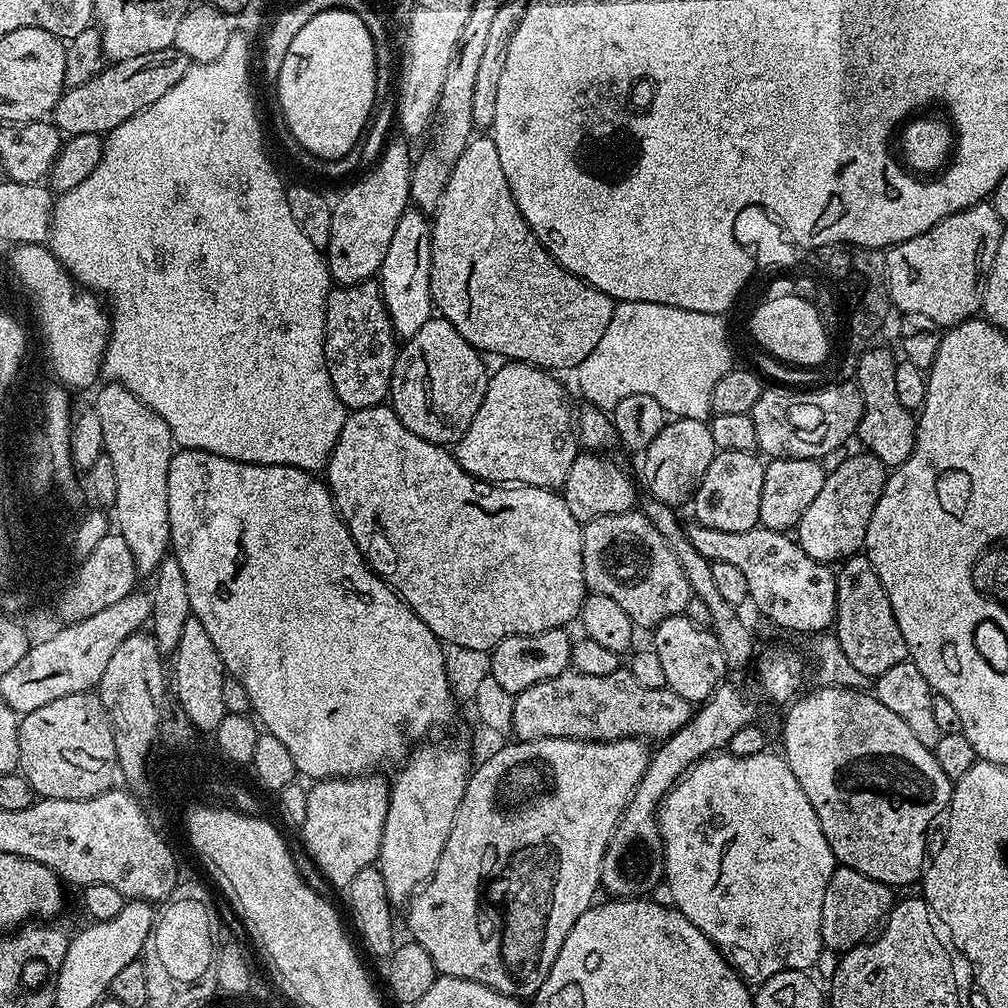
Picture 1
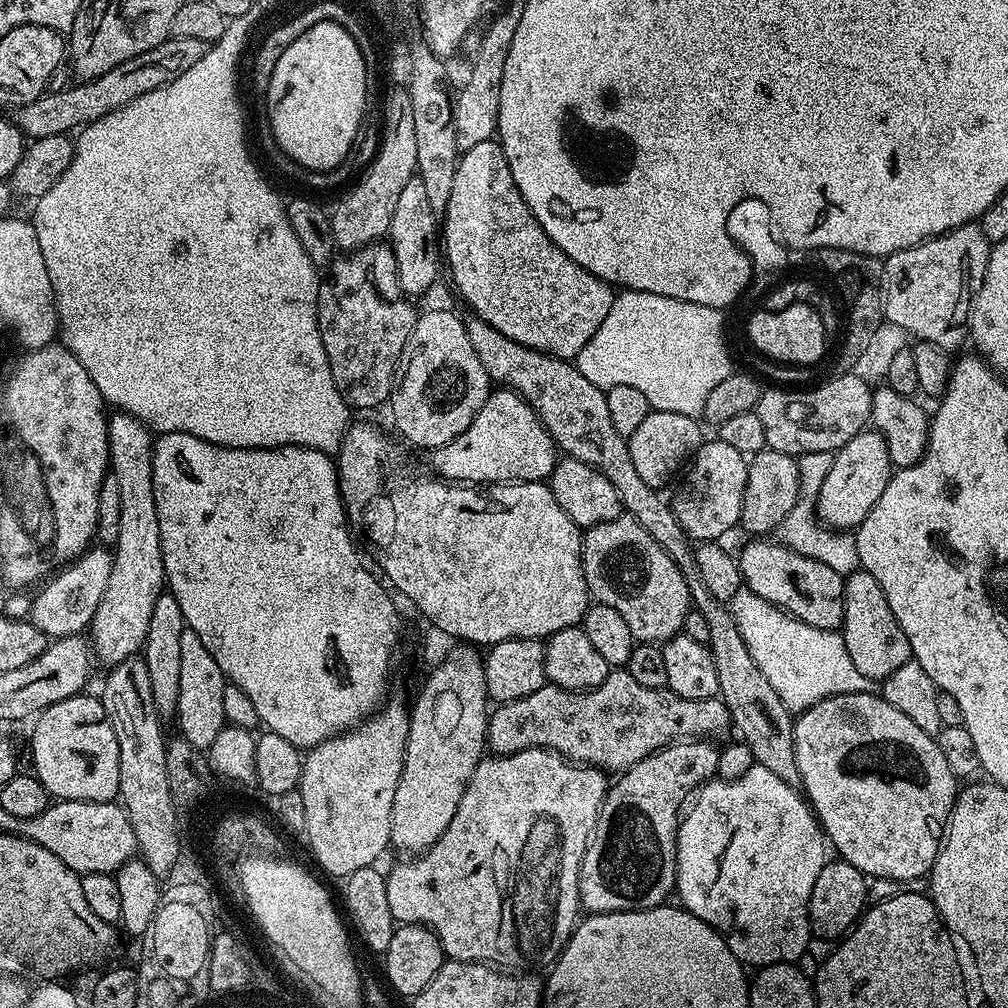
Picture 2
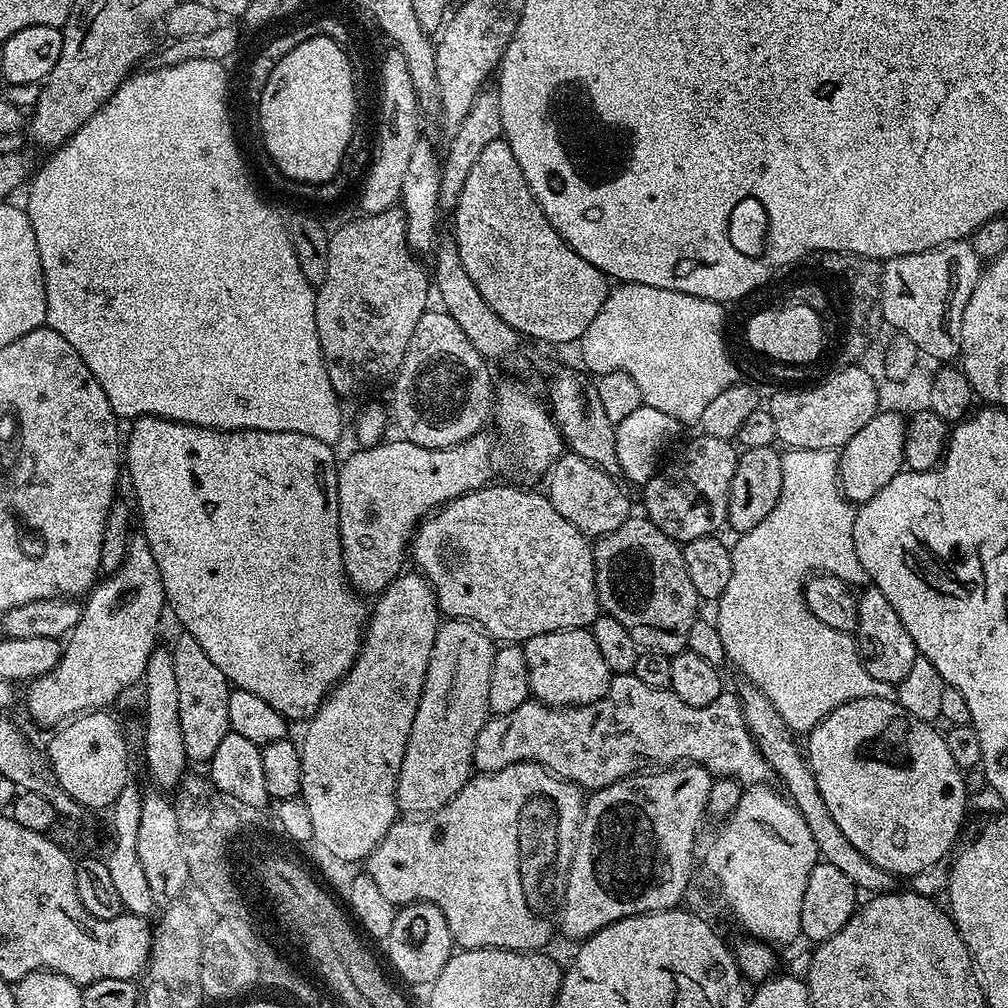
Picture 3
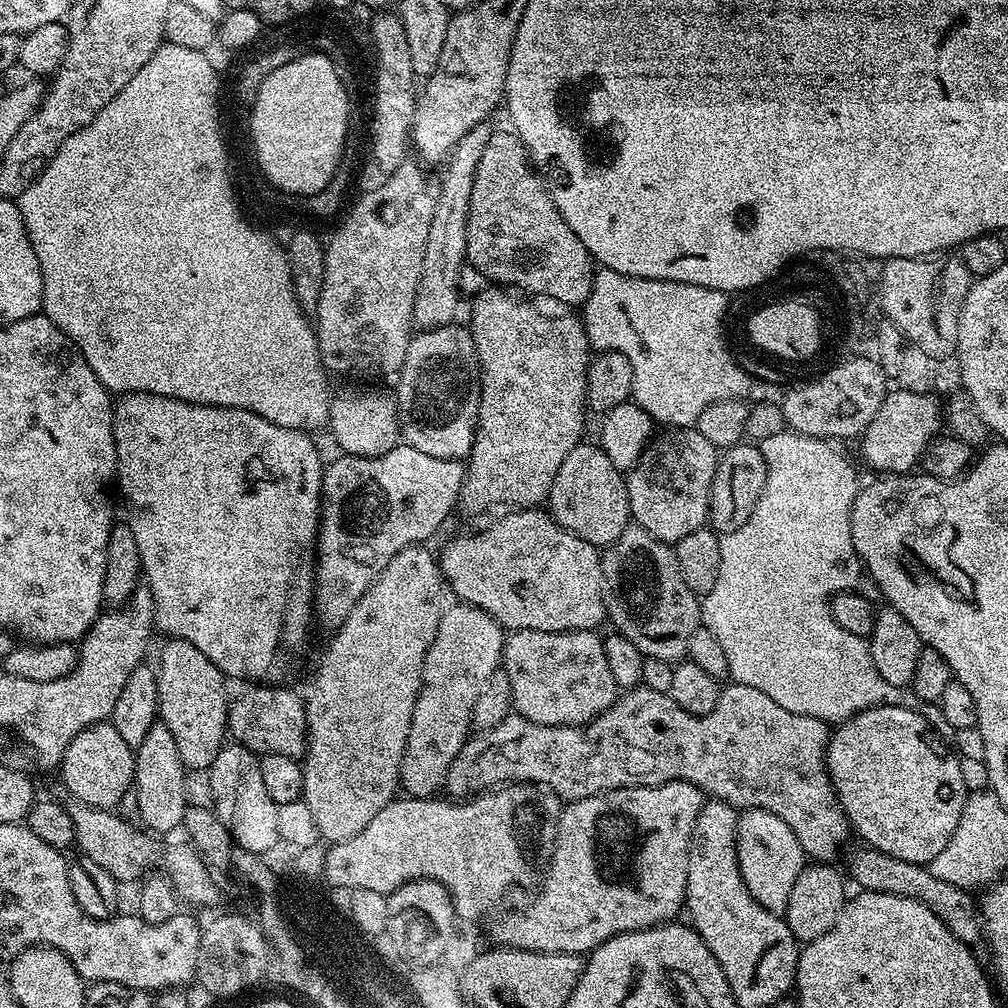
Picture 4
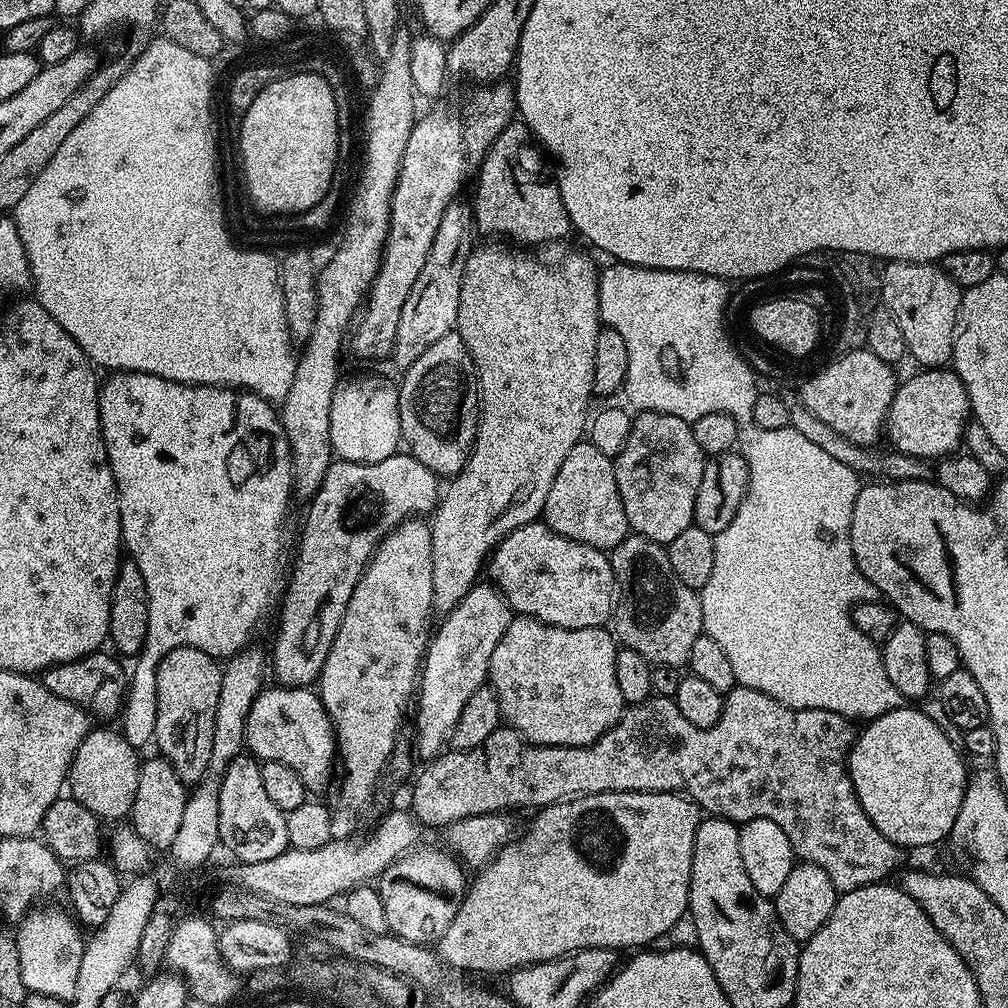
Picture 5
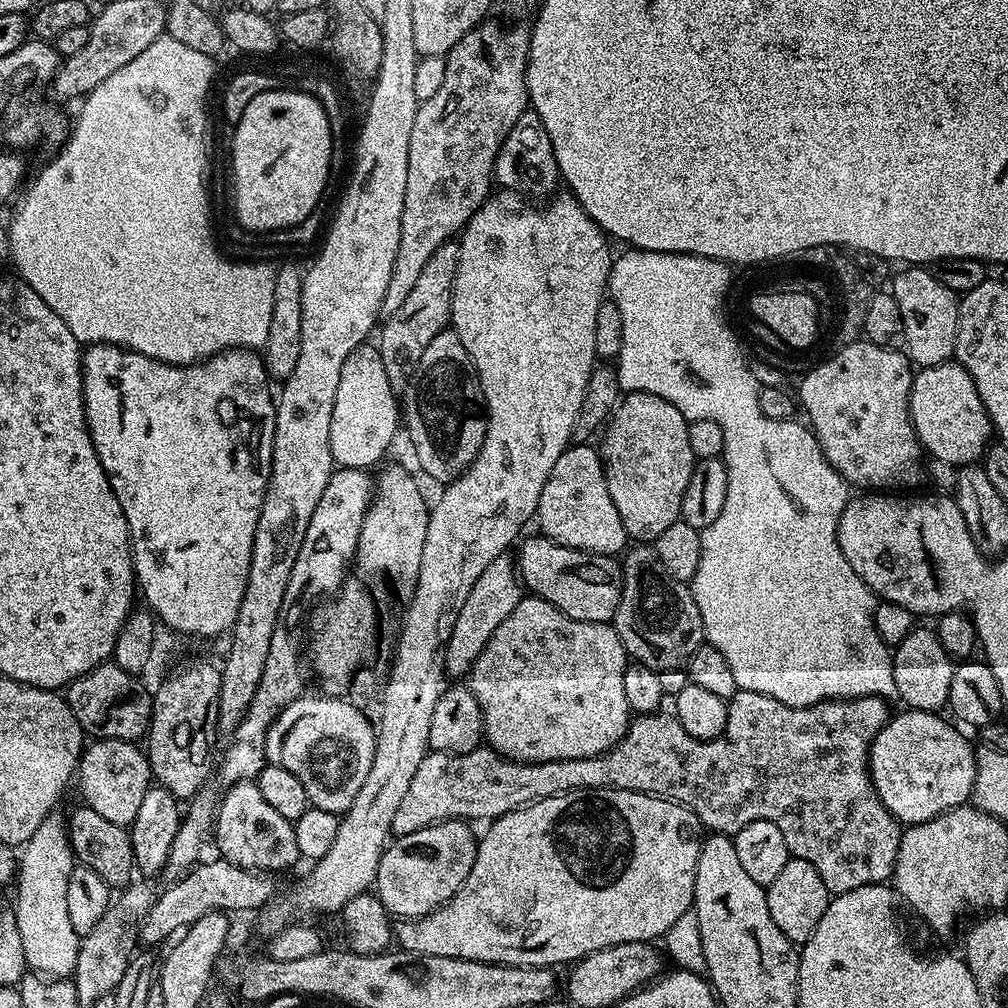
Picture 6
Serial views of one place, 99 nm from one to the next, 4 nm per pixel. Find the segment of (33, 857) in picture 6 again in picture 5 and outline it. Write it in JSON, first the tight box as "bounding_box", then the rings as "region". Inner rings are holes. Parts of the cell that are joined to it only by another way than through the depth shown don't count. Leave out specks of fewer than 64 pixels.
{"bounding_box":[14,907,86,1002],"region":[[[44,907],[29,912],[19,921],[17,928],[20,929],[14,932],[22,982],[29,993],[37,992],[70,1002],[78,986],[78,966],[82,966],[86,940],[83,935],[80,937],[81,929],[67,911],[64,913],[60,908]]]}

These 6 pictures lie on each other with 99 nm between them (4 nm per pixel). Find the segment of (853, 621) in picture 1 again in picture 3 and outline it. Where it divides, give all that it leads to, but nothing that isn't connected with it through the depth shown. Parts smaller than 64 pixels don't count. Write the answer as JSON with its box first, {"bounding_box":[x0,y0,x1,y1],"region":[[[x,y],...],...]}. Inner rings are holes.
{"bounding_box":[854,586,918,686],"region":[[[871,586],[865,587],[858,596],[858,626],[854,639],[856,647],[860,649],[860,661],[864,668],[870,670],[870,675],[878,678],[878,682],[893,686],[906,678],[906,673],[910,671],[910,666],[914,666],[918,655],[914,638],[910,638],[910,630],[902,626],[902,618],[898,618],[894,606],[890,606],[886,594]]]}

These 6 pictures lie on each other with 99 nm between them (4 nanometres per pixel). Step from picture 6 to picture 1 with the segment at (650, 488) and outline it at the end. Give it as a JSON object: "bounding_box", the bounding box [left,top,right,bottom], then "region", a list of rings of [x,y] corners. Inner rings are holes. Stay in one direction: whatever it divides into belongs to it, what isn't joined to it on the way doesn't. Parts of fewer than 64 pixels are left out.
{"bounding_box":[690,451,764,532],"region":[[[717,451],[710,466],[706,466],[706,474],[702,474],[702,482],[690,501],[690,509],[696,515],[693,516],[695,523],[727,532],[741,532],[757,527],[760,524],[763,477],[764,464],[759,455]]]}

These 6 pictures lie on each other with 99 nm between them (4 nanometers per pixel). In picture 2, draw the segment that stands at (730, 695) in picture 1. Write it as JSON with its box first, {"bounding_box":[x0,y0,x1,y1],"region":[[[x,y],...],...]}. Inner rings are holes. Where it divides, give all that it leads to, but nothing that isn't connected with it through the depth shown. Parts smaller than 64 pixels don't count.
{"bounding_box":[580,738,721,913],"region":[[[700,738],[681,740],[642,758],[627,772],[619,773],[617,780],[620,781],[609,787],[608,797],[602,802],[580,867],[580,902],[589,913],[659,908],[668,895],[673,895],[676,887],[676,832],[680,828],[682,809],[690,797],[701,784],[716,776],[721,749],[712,744],[715,743]]]}

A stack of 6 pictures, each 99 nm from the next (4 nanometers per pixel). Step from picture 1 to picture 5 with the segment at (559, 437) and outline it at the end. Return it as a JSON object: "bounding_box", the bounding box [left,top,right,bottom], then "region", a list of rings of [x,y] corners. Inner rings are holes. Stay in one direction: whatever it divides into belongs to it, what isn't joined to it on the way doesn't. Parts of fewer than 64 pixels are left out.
{"bounding_box":[270,454,442,688],"region":[[[395,454],[382,461],[374,462],[373,464],[359,464],[354,461],[341,460],[339,458],[333,459],[332,465],[326,470],[326,474],[322,478],[322,486],[316,491],[315,496],[311,497],[308,508],[308,517],[304,520],[304,529],[300,532],[300,553],[295,553],[294,563],[290,568],[290,575],[286,589],[284,591],[282,601],[278,606],[278,613],[280,612],[280,625],[276,628],[276,641],[272,644],[272,652],[270,648],[270,672],[277,676],[279,683],[284,686],[291,686],[293,688],[307,688],[315,685],[320,679],[320,671],[322,666],[326,666],[326,658],[330,654],[330,646],[334,642],[334,638],[338,634],[338,626],[342,626],[342,618],[346,614],[346,606],[350,602],[350,594],[354,594],[354,586],[358,586],[360,575],[371,560],[373,552],[376,551],[380,541],[392,531],[393,528],[400,527],[409,517],[416,518],[425,512],[431,513],[435,509],[441,495],[442,484],[438,479],[436,473],[431,472],[426,466],[422,466],[422,462],[418,462],[410,454]]]}

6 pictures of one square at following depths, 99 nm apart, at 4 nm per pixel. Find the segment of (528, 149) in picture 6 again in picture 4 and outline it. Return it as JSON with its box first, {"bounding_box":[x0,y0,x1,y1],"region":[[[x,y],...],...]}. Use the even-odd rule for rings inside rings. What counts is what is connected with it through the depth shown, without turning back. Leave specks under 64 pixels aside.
{"bounding_box":[466,131,592,306],"region":[[[493,131],[490,142],[486,142],[486,151],[478,161],[478,174],[474,174],[474,194],[470,194],[470,218],[466,234],[467,263],[471,267],[473,264],[488,279],[485,281],[493,285],[507,286],[521,293],[533,292],[536,296],[549,296],[560,304],[583,306],[592,289],[592,255],[586,246],[582,246],[578,234],[570,230],[566,218],[562,218],[554,206],[554,198],[548,192],[547,184],[534,171],[524,143],[515,131],[507,131]]]}

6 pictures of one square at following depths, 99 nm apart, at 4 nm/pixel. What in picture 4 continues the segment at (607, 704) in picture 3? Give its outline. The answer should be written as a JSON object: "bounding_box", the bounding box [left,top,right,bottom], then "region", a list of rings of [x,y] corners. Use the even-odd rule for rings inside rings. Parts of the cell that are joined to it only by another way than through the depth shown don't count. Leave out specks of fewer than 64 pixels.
{"bounding_box":[446,682,850,862],"region":[[[732,682],[727,686],[721,687],[718,706],[714,711],[705,716],[690,714],[686,710],[682,710],[682,706],[678,706],[678,702],[674,702],[672,696],[658,694],[658,690],[650,690],[641,686],[629,688],[623,694],[617,695],[616,701],[598,718],[594,718],[589,724],[581,724],[575,728],[570,726],[542,726],[538,722],[530,722],[530,718],[525,716],[515,714],[507,716],[498,726],[473,735],[465,742],[458,754],[458,758],[454,758],[454,762],[448,771],[446,792],[449,792],[447,795],[452,798],[468,798],[473,794],[487,792],[505,784],[538,784],[553,792],[555,796],[559,796],[561,801],[571,802],[597,796],[610,790],[618,790],[619,788],[657,788],[675,780],[685,780],[694,786],[698,786],[705,797],[714,800],[724,800],[729,806],[737,810],[764,808],[770,814],[778,814],[778,818],[782,818],[782,822],[786,822],[786,826],[790,826],[790,830],[794,830],[794,834],[802,846],[805,857],[811,858],[816,862],[832,862],[835,861],[835,856],[839,854],[840,847],[842,847],[841,852],[845,847],[844,839],[850,836],[850,825],[848,823],[848,815],[844,813],[844,808],[840,805],[840,799],[836,796],[832,779],[828,773],[829,735],[829,725],[825,724],[823,720],[810,718],[806,714],[794,714],[790,710],[785,710],[782,706],[778,706],[778,702],[774,702],[774,698],[770,698],[767,694],[762,694],[762,690],[754,690],[754,686]]]}

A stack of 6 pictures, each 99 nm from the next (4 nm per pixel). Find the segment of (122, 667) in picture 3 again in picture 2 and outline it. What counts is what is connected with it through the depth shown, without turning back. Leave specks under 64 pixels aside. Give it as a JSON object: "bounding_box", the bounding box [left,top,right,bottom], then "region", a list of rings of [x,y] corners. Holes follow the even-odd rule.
{"bounding_box":[90,411,165,666],"region":[[[117,411],[108,418],[108,458],[111,475],[118,478],[122,493],[122,518],[118,525],[118,538],[114,545],[112,573],[97,612],[90,625],[90,647],[95,659],[105,666],[113,666],[124,660],[133,659],[143,649],[146,642],[146,630],[150,626],[150,614],[154,614],[154,602],[165,591],[164,563],[162,562],[162,538],[158,530],[158,510],[154,498],[152,481],[153,433],[148,425],[134,418],[129,412]]]}

